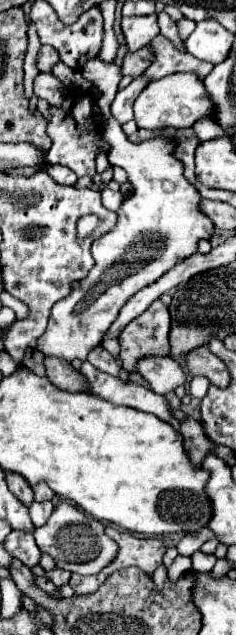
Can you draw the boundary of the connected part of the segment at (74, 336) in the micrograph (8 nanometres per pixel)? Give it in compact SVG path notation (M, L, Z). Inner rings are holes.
M113 118L103 124L101 136L109 144L109 162L127 172L133 184L133 196L125 198L117 210L119 220L115 228L93 242L95 268L81 280L81 288L55 302L47 330L37 340L39 352L67 362L75 358L85 360L87 354L101 344L103 334L109 330L127 298L155 282L175 262L195 254L197 240L209 238L213 232L211 220L199 210L199 192L183 176L183 164L173 156L175 140L157 136L133 144Z

